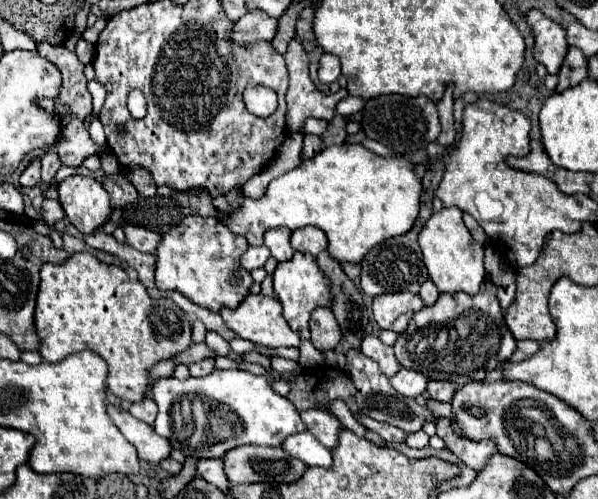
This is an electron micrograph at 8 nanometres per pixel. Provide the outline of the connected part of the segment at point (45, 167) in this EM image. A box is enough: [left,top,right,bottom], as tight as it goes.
[42,144,62,182]

